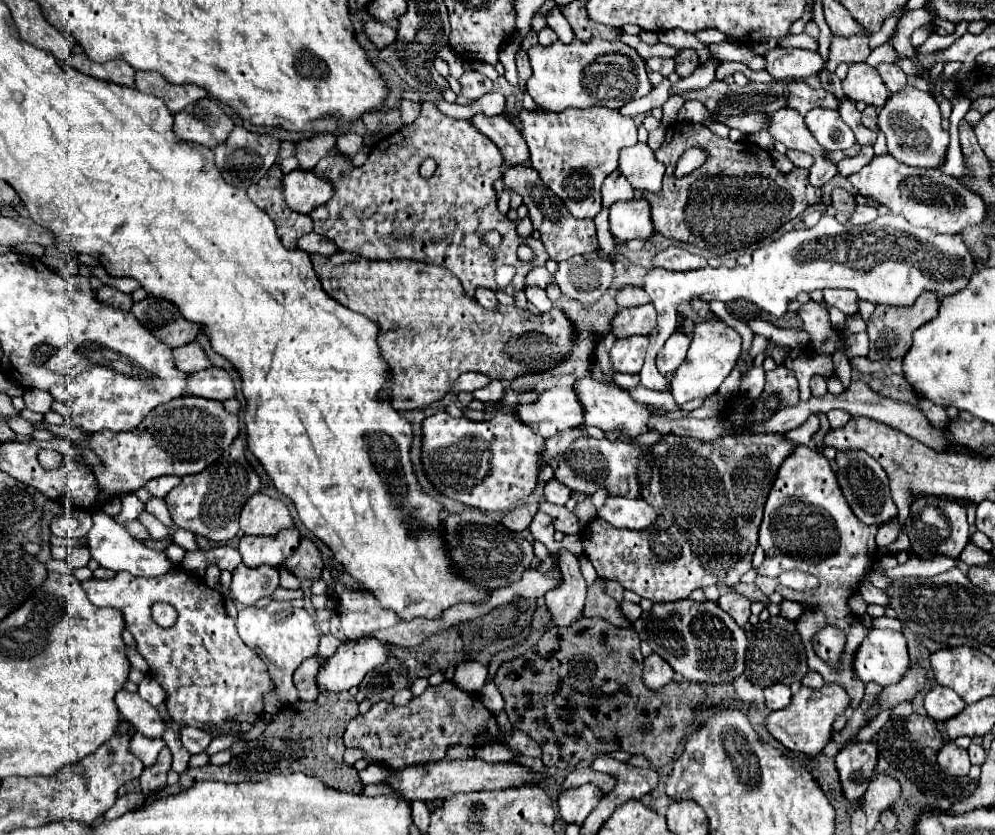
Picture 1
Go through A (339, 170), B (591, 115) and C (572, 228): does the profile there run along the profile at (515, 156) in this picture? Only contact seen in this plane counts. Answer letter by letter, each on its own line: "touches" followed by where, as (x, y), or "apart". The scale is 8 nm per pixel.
A: touches (490, 140)
B: touches (527, 146)
C: touches (516, 164)

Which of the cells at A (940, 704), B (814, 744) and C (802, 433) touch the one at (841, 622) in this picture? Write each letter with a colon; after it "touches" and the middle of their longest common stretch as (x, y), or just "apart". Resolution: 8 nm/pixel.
A: apart
B: touches (845, 689)
C: touches (804, 445)

